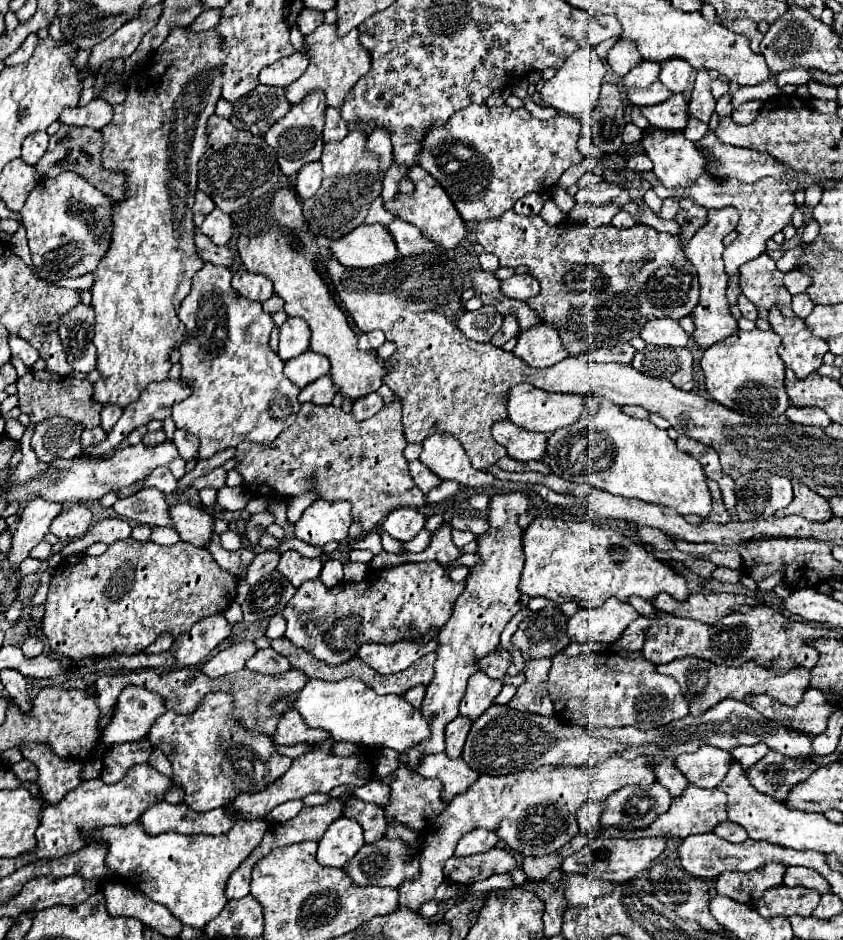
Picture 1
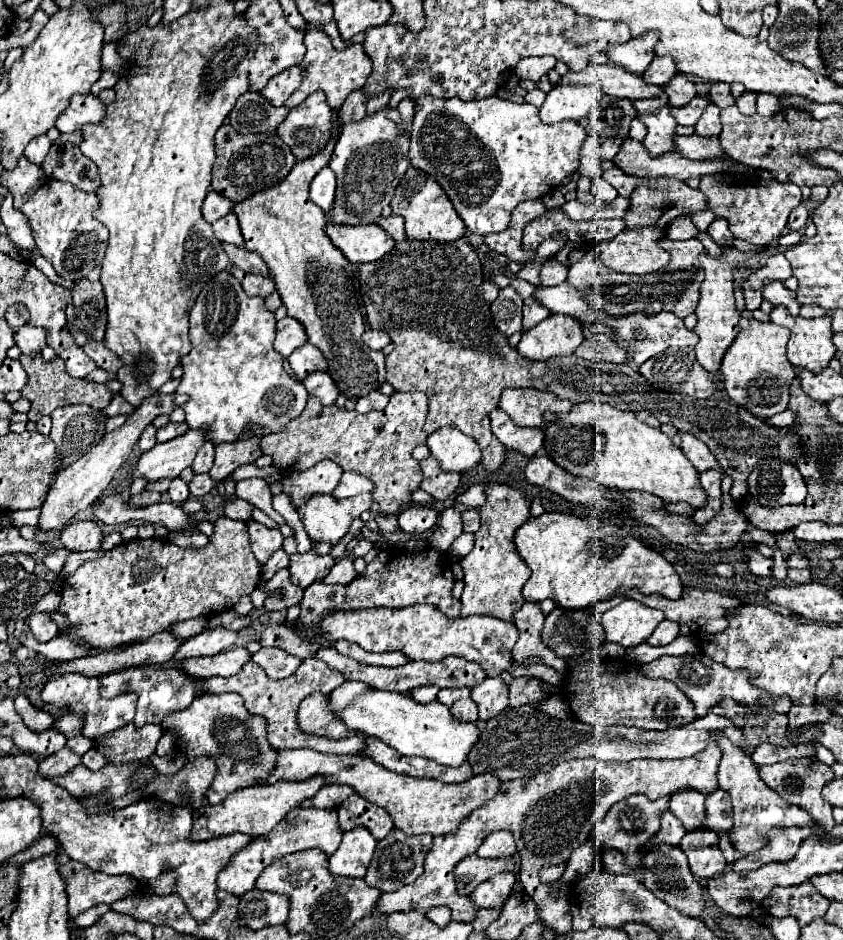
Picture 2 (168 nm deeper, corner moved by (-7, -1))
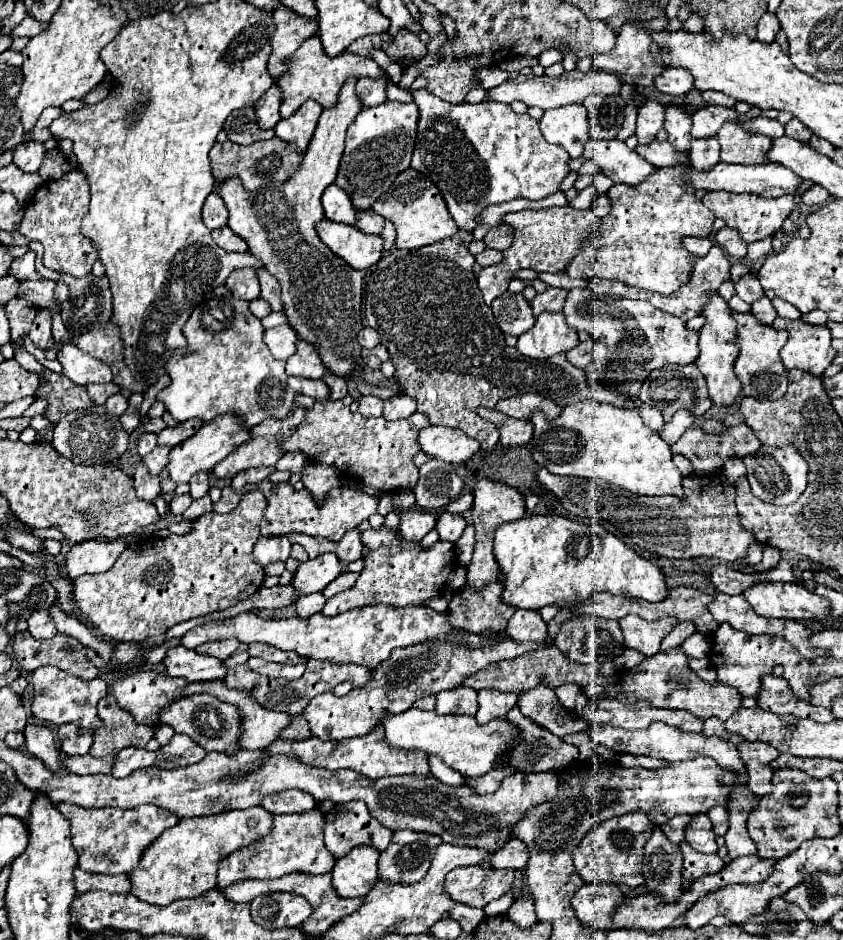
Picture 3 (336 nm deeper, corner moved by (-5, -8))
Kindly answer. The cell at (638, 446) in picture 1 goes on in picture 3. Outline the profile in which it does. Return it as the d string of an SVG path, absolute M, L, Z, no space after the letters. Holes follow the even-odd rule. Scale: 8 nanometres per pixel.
M597 400L565 406L559 418L547 420L535 412L531 452L539 466L557 476L599 478L641 496L677 496L683 498L683 474L671 460L669 444L651 428L643 426L637 410L615 408Z

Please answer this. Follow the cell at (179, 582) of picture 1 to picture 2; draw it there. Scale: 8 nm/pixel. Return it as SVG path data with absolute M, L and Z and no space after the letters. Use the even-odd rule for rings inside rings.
M219 517L209 543L201 549L179 547L167 539L157 537L131 539L107 551L101 559L85 561L71 577L63 581L63 601L59 605L59 613L63 613L71 625L81 625L81 639L89 647L117 647L129 641L147 641L177 621L227 611L241 597L251 595L259 581L261 563L251 553L247 523Z

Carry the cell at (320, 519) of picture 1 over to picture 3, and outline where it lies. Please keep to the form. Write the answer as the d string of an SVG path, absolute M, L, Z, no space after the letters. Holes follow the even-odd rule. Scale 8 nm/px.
M263 480L259 484L247 484L239 492L233 492L229 486L225 486L221 500L217 504L213 504L213 512L217 512L217 514L233 512L241 498L253 490L259 490L267 500L267 512L259 524L263 536L269 536L269 534L283 536L287 532L303 532L309 536L323 536L331 542L339 542L345 536L345 532L357 528L363 520L367 520L377 510L377 504L379 504L379 498L367 496L367 494L361 494L361 492L355 492L349 488L335 488L335 490L331 490L331 494L327 494L327 500L323 504L317 504L311 498L311 494L307 494L307 490L297 492L287 482L271 484L271 482Z

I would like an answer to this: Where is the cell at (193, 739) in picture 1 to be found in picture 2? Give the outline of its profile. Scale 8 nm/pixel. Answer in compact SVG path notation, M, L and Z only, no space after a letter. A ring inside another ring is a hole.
M203 693L195 697L187 709L167 715L161 727L171 733L175 747L183 751L187 759L211 755L217 761L217 777L207 791L207 801L211 805L221 803L237 789L257 783L257 779L265 779L277 759L267 741L267 721L261 715L249 713L237 693Z

